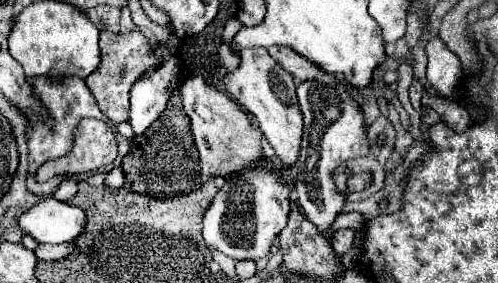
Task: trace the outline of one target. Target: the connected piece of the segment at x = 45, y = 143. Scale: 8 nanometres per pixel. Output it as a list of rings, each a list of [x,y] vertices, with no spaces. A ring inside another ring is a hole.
[[[34,77],[30,79],[30,87],[34,87],[34,95],[38,95],[38,99],[42,99],[44,107],[50,107],[50,123],[46,123],[46,119],[28,119],[28,127],[26,127],[26,141],[28,141],[28,151],[30,151],[30,159],[28,159],[28,179],[34,181],[34,173],[36,169],[50,161],[50,159],[58,159],[62,155],[66,155],[72,147],[72,129],[76,127],[76,123],[84,117],[94,117],[100,119],[104,123],[110,123],[106,115],[102,115],[102,111],[96,105],[96,99],[92,97],[92,93],[88,91],[86,83],[78,77],[62,77],[62,79],[40,79]]]

